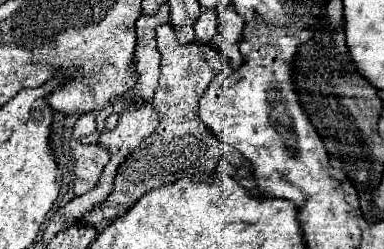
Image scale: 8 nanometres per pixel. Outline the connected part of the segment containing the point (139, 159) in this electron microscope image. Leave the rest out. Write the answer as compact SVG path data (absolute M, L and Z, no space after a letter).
M171 24L157 28L157 48L161 52L161 76L153 102L159 110L159 126L147 138L147 142L143 142L143 146L139 146L135 154L129 154L127 162L119 166L113 192L99 206L95 206L95 210L91 210L87 218L83 218L91 226L97 226L97 222L111 220L129 210L145 192L153 188L161 188L183 176L225 172L227 166L239 168L245 164L243 156L237 154L235 148L219 142L215 134L211 134L211 130L207 130L207 126L203 126L203 122L199 120L199 98L203 96L203 90L207 90L211 80L227 68L227 60L211 44L179 44Z

